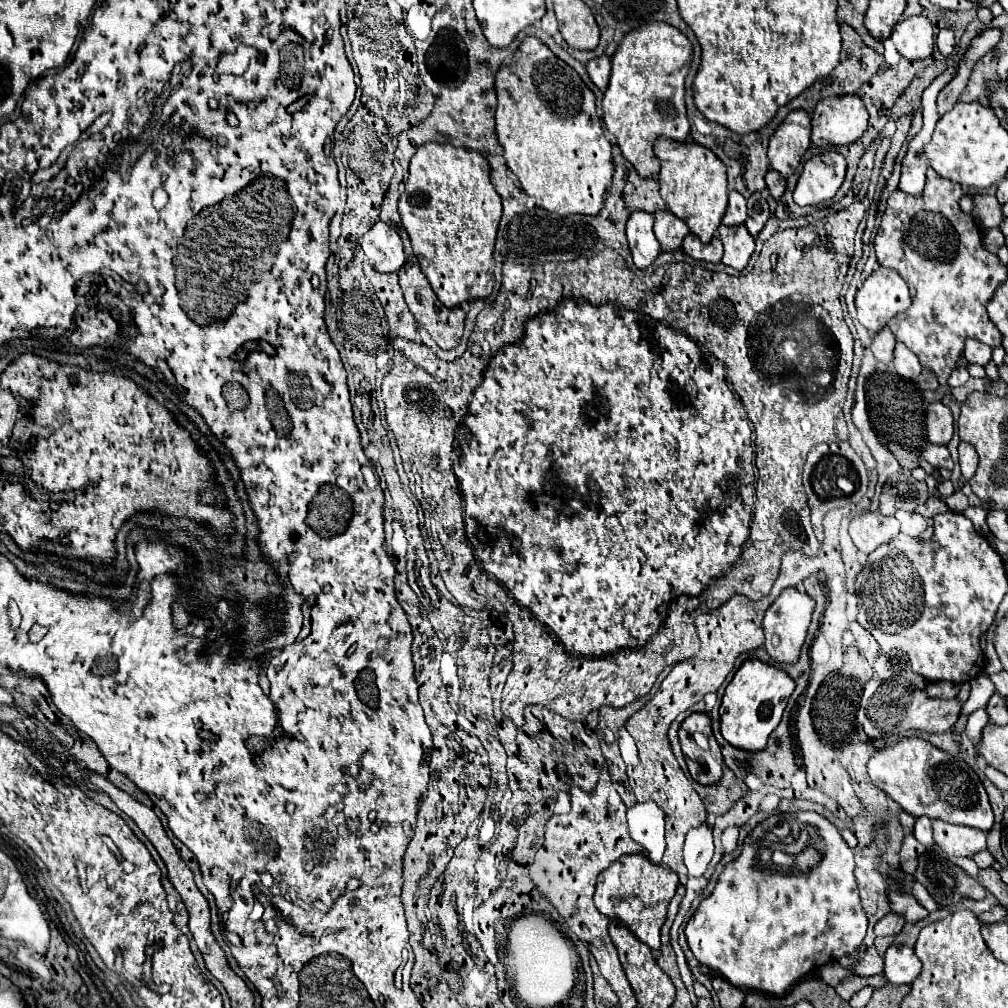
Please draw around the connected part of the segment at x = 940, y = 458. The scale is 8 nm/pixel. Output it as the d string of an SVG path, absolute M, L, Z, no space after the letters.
M927 445L927 447L923 449L923 459L929 461L933 467L947 467L947 469L953 469L953 459L951 459L947 447L941 447L941 445Z

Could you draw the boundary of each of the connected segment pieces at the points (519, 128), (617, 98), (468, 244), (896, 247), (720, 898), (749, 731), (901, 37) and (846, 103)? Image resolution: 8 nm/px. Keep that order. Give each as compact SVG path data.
M525 37L519 51L519 59L503 65L495 75L495 135L503 147L507 167L517 175L521 189L535 199L537 207L559 215L597 215L603 207L603 195L613 177L613 163L611 143L605 139L601 121L595 117L595 95L581 81L581 77L567 63L557 59L537 37Z
M657 21L657 23L641 25L635 31L629 31L629 35L623 37L621 45L617 47L615 55L611 57L611 63L613 63L611 79L609 79L605 97L601 101L603 123L605 123L607 131L615 135L623 157L635 167L635 171L639 173L641 179L659 175L659 161L655 159L655 153L653 153L655 139L667 137L673 141L685 141L689 135L689 121L687 121L683 95L685 95L685 77L689 71L691 53L693 53L691 43L679 29L675 29L663 21Z
M423 143L409 163L409 177L405 191L399 197L399 215L411 239L413 253L431 289L445 307L455 307L465 301L485 299L493 291L493 245L501 219L501 197L489 181L489 163L471 149L455 149L449 143Z
M929 169L921 195L911 197L903 191L889 195L873 241L879 265L899 271L909 285L913 299L909 311L895 315L887 327L893 331L897 341L905 343L919 357L923 367L937 375L941 385L947 385L967 337L989 347L1001 345L1001 333L991 323L985 305L999 283L1005 281L1007 267L997 255L983 249L973 217L959 209L961 197L963 191L959 183L953 183Z
M795 811L795 813L775 813L771 817L767 817L765 821L761 821L745 839L743 843L743 851L737 859L733 859L725 871L719 875L719 881L713 889L713 893L701 901L701 905L697 907L697 911L691 915L691 919L685 925L685 937L689 943L691 953L695 955L695 959L703 965L707 965L709 969L719 971L731 985L745 989L745 991L761 991L761 993L769 993L769 995L785 995L803 975L807 975L811 969L817 969L829 961L837 961L841 957L859 957L859 949L861 943L867 935L867 915L865 909L861 905L861 897L859 897L859 889L857 889L857 879L853 875L855 869L855 861L853 861L853 851L845 845L845 841L841 839L839 831L819 813L813 811Z
M747 659L733 681L727 685L721 699L721 735L737 749L743 751L761 751L767 745L769 735L779 725L787 699L795 689L795 681L781 669L761 663L759 659Z
M925 15L909 17L893 27L889 37L897 51L907 59L925 59L933 53L933 29Z
M857 95L821 99L811 115L811 143L817 147L855 143L867 131L867 119L865 103Z

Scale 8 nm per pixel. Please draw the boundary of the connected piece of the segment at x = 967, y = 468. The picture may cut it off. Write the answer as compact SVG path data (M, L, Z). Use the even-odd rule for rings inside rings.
M959 443L959 465L963 478L969 481L977 471L977 451L971 443Z

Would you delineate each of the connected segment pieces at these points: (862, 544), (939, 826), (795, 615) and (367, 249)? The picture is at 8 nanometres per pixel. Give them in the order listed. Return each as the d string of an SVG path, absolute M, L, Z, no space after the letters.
M863 513L859 517L853 517L849 523L849 535L859 551L869 555L879 545L891 541L899 535L899 521L895 517L875 513Z
M933 821L933 839L947 855L955 857L973 857L985 849L985 833L945 821Z
M795 587L785 589L773 601L773 605L767 609L765 621L763 621L765 651L769 653L771 659L775 659L779 663L797 663L799 651L801 651L805 635L807 635L807 627L811 623L811 613L813 613L813 599L809 599L809 595L805 595L803 591L799 591Z
M377 221L361 239L361 249L371 267L379 273L395 273L405 263L403 243L397 231L383 221Z

